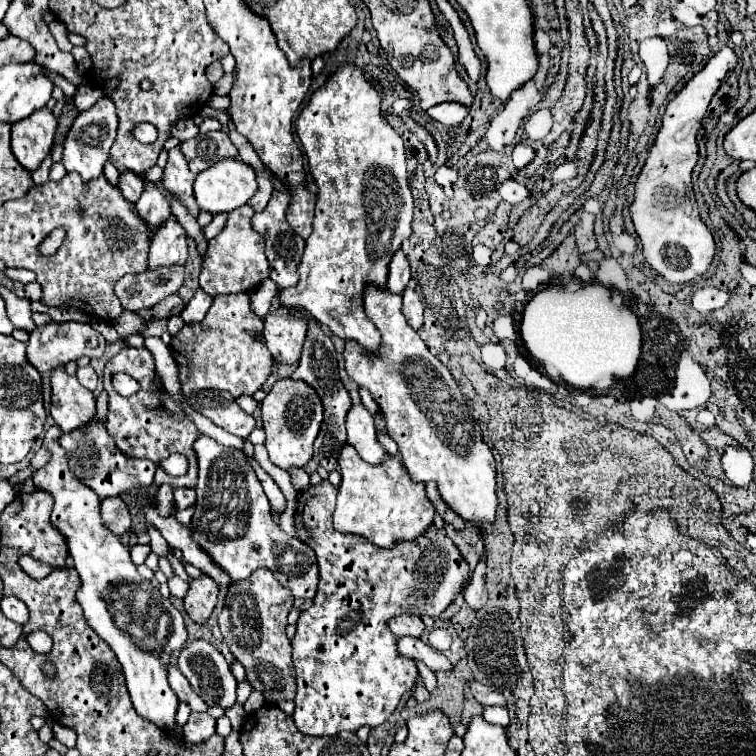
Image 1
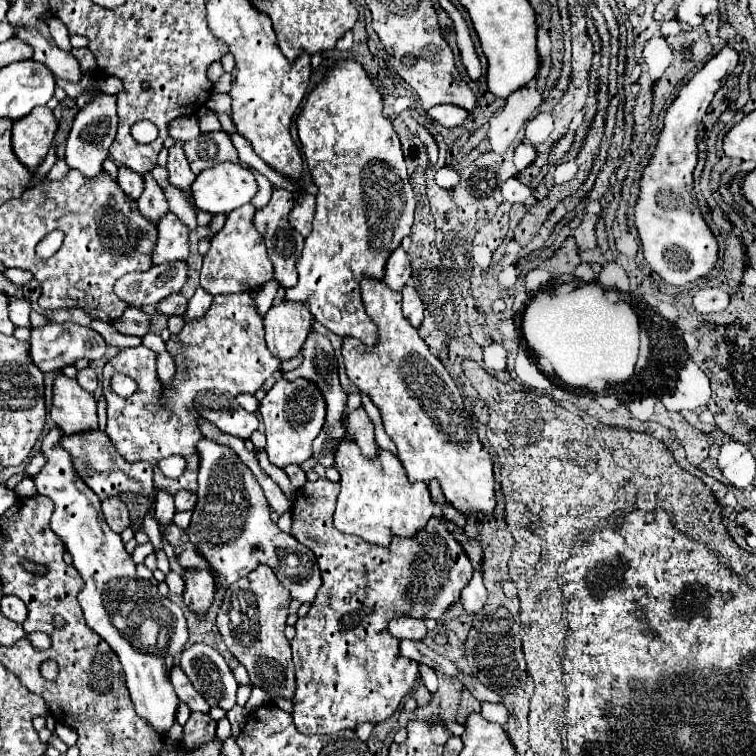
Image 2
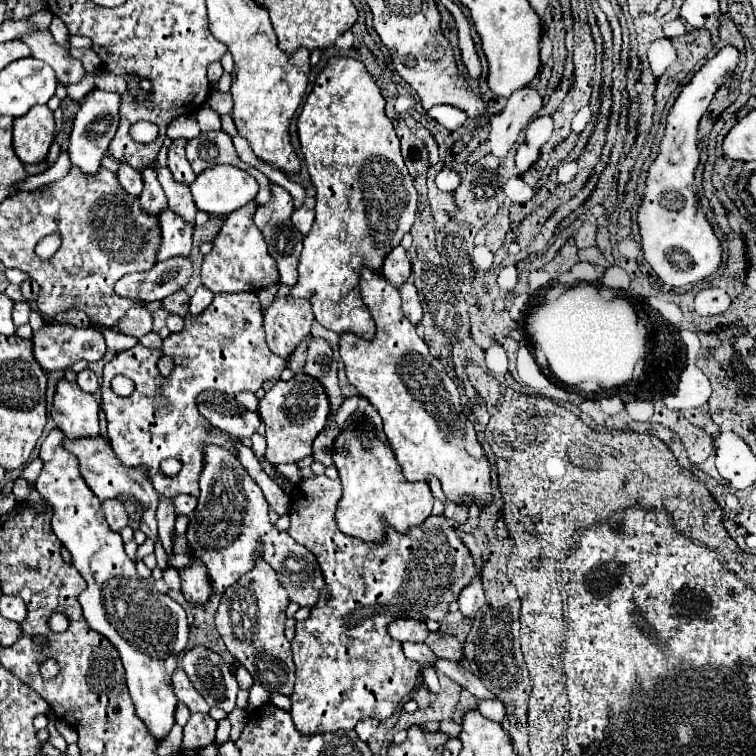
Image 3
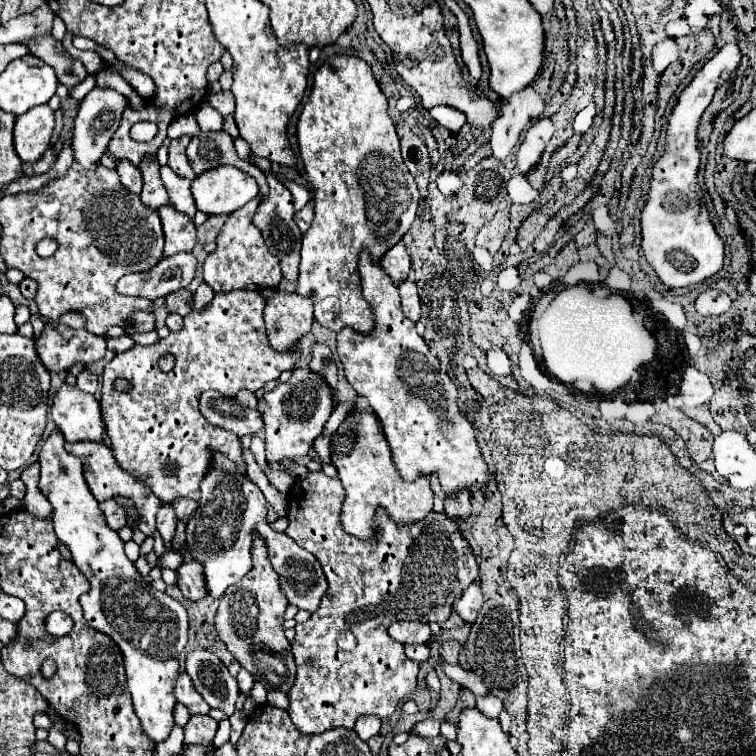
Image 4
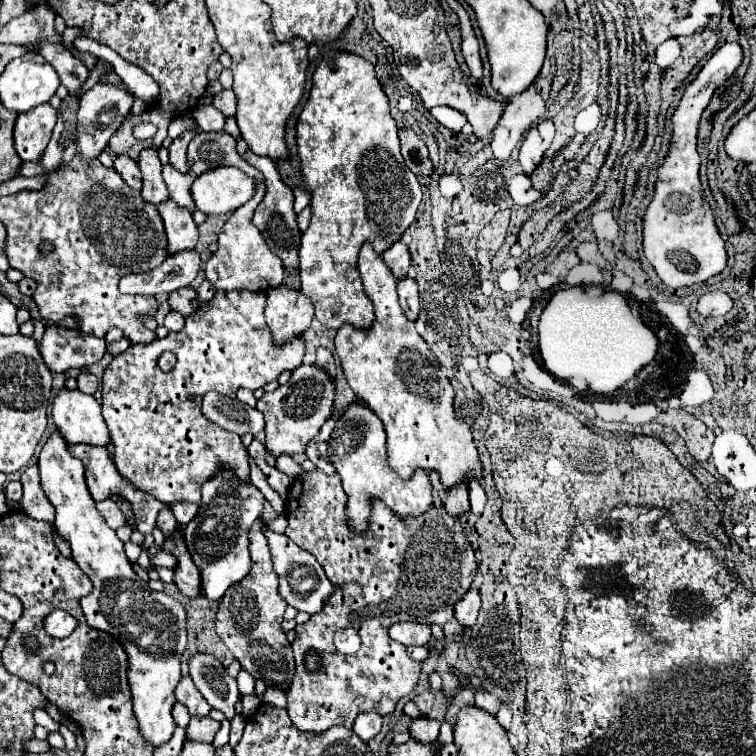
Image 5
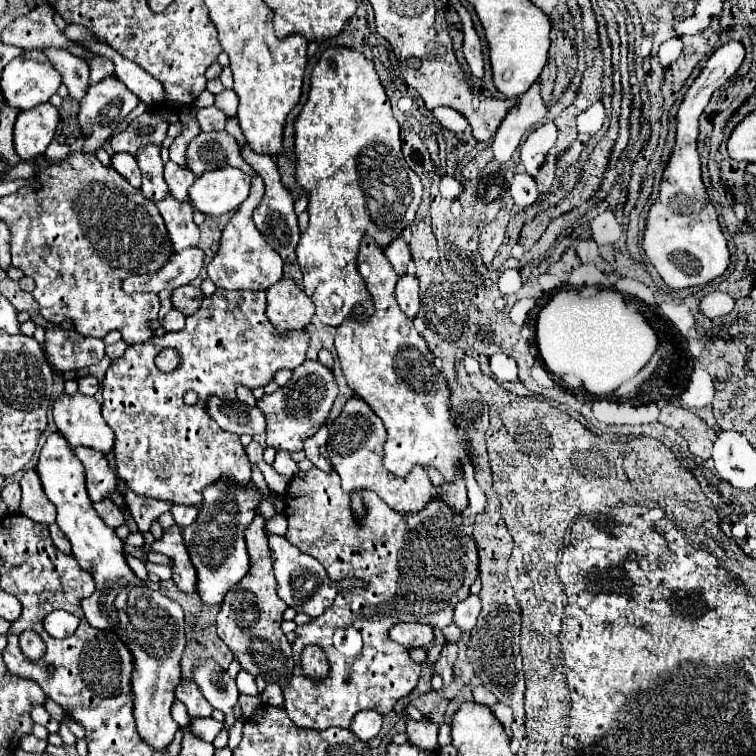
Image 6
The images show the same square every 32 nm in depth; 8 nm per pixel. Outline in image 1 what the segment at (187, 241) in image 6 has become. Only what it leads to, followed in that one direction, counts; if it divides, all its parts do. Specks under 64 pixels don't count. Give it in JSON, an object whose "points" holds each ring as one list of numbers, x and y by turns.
{"points":[[170,218,166,222,166,228,154,236,148,252,148,270,156,268,172,268,172,266,184,266,188,256,186,248,186,232,178,224,176,218]]}

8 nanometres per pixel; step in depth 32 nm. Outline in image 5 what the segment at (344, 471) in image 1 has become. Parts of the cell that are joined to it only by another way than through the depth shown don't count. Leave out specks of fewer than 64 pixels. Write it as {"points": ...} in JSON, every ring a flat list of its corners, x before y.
{"points":[[358,402,350,404,336,432,332,432,330,440,330,462,334,464,338,476,342,478,344,492,348,494,346,502,346,524,354,534,362,534,368,530,368,520,372,514,374,500,382,500,400,520,422,516,432,506,432,486,426,472,416,472,414,480,402,480,390,466,386,454,386,434,382,428,382,420,374,416,366,406]]}

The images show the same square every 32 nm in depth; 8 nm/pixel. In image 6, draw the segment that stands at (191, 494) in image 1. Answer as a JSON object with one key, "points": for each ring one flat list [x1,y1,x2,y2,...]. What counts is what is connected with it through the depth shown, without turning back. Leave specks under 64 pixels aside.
{"points":[[174,504,170,512,180,528,186,528,190,522,194,522,194,516,198,516,196,506,184,506,184,504]]}

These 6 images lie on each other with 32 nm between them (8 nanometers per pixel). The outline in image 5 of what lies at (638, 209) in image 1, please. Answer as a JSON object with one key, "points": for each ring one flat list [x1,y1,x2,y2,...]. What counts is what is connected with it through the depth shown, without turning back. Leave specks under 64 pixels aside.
{"points":[[730,42,718,48,682,94,682,100,670,120,672,122,670,150,656,168,654,196,642,216,644,256,654,266,660,280,670,288,702,284,726,268,728,256,726,256,724,240,718,234,712,208,704,204,704,190,698,178,700,154,696,150,696,132,698,132,700,116,708,106,712,94,736,72,740,62,742,62,742,48,738,42]]}

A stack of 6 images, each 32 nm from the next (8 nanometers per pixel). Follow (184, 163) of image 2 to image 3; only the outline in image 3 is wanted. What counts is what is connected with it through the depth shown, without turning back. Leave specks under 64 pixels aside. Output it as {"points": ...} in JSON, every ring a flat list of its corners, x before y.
{"points":[[174,140,168,148,168,170,172,172,172,178,182,184,192,184,196,174,190,168,190,162,184,156,186,140]]}

